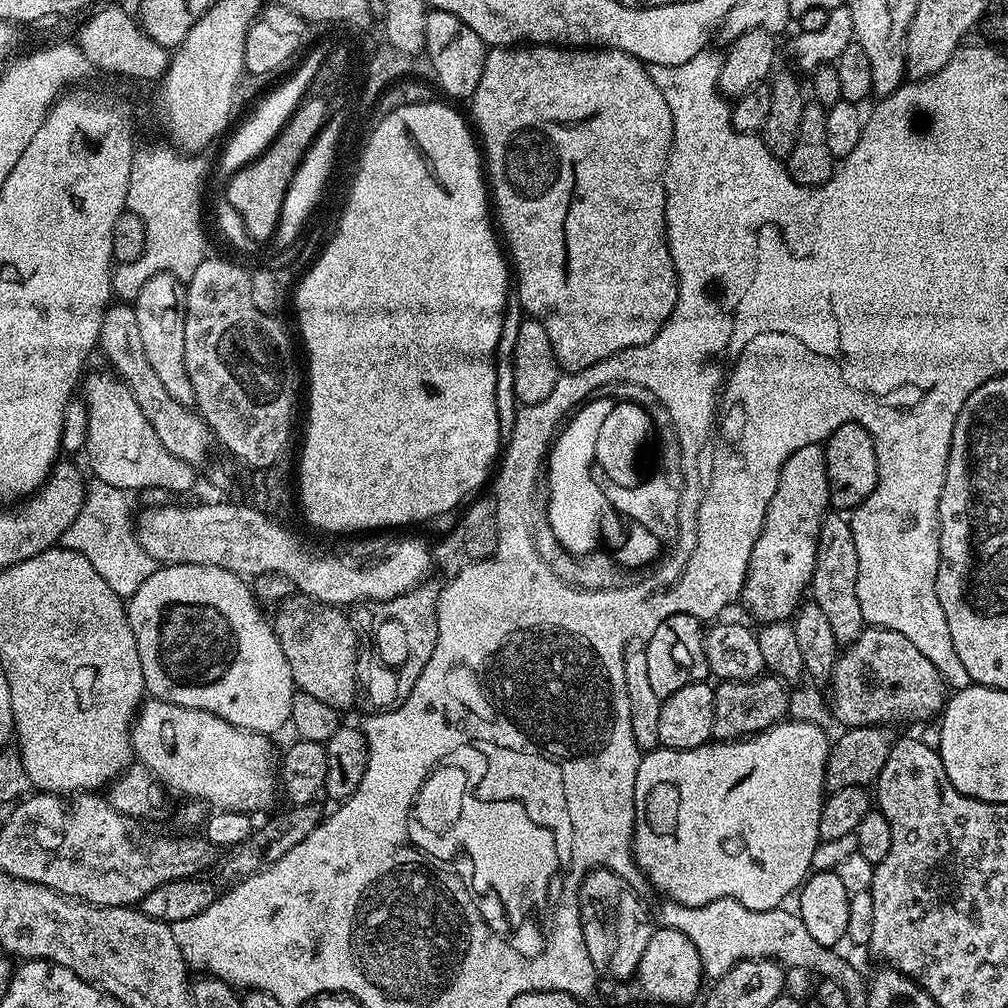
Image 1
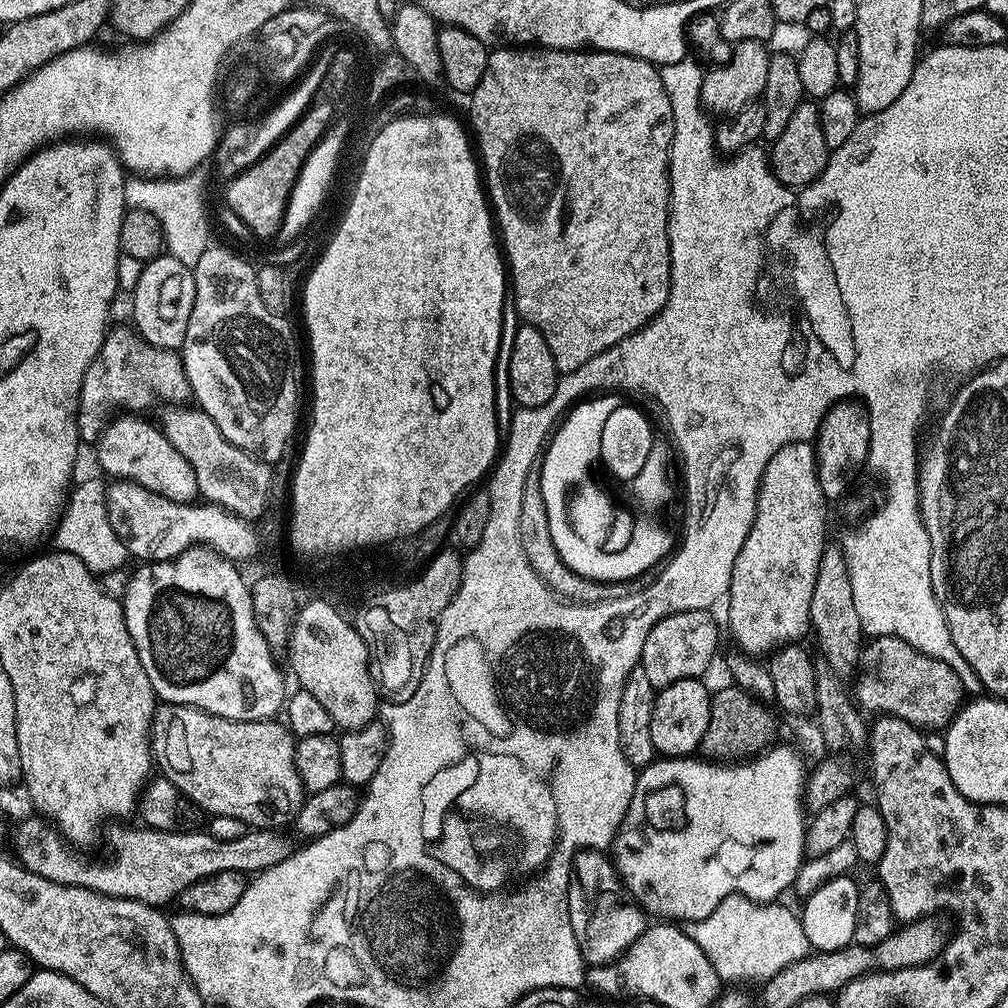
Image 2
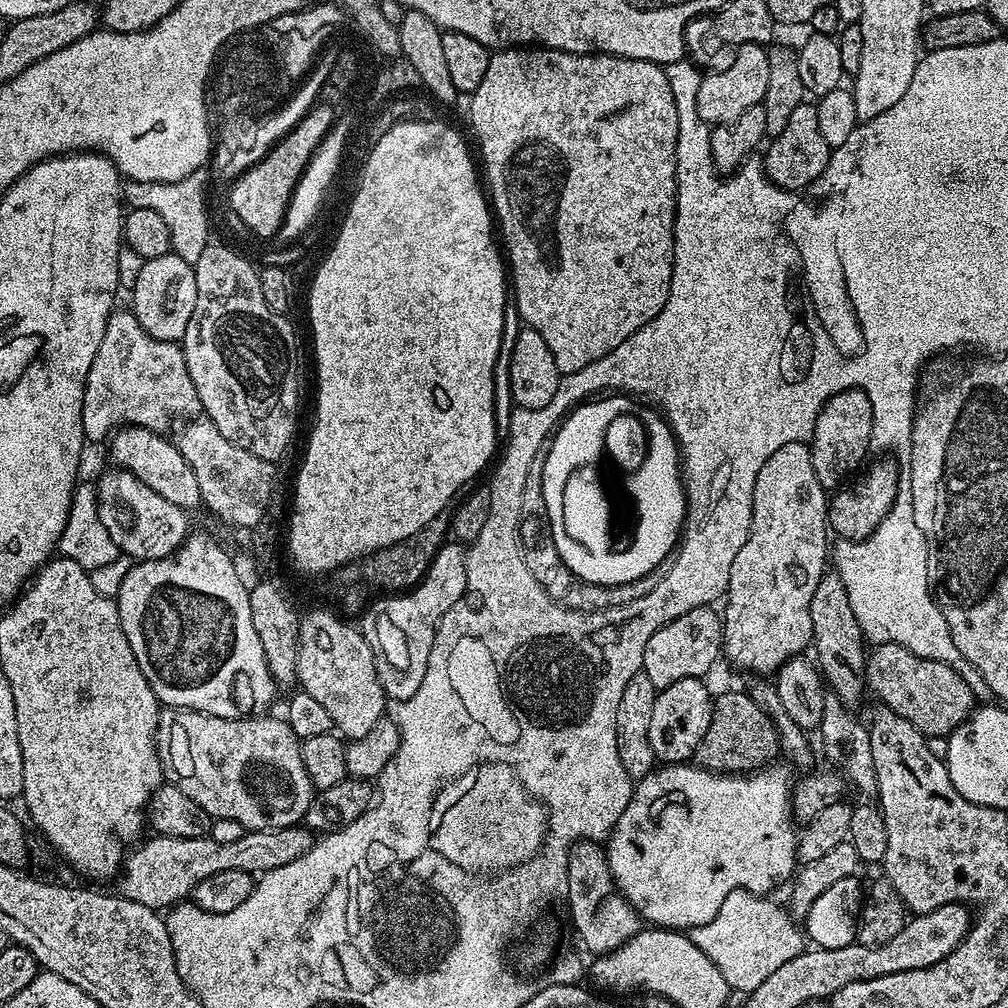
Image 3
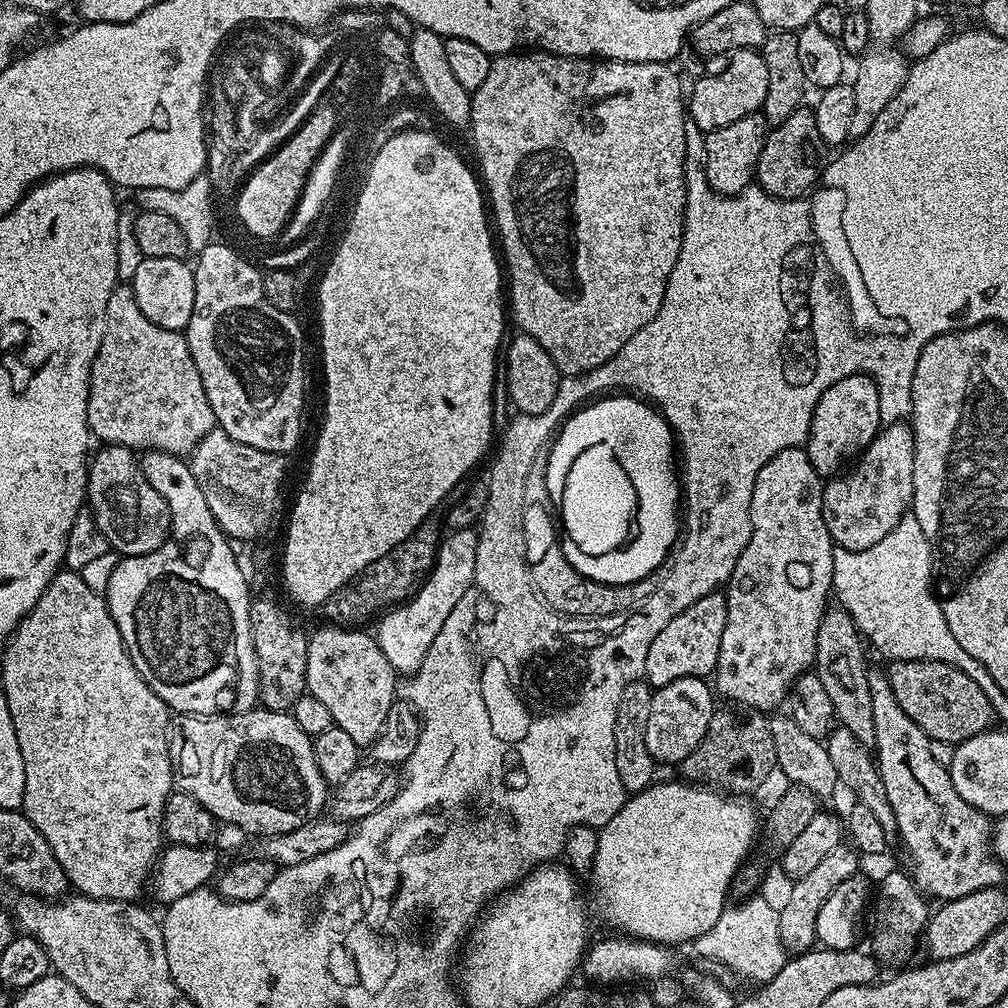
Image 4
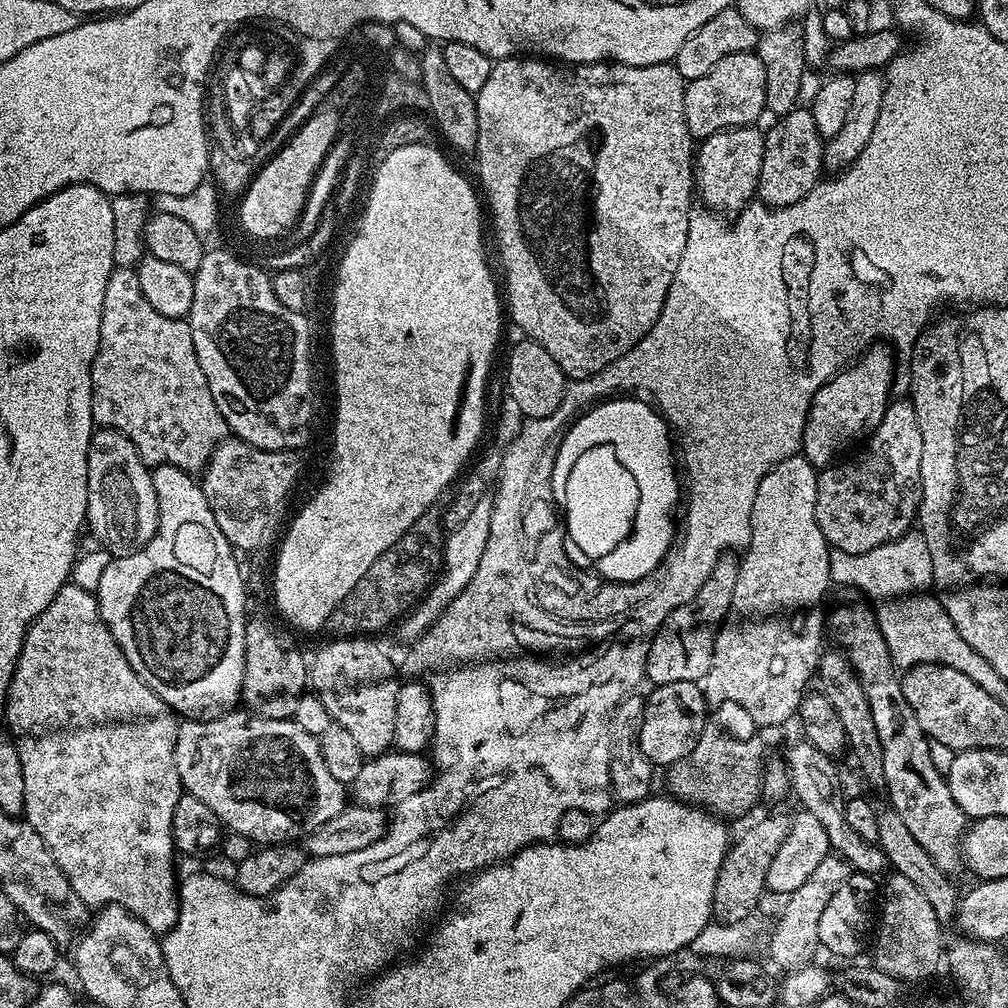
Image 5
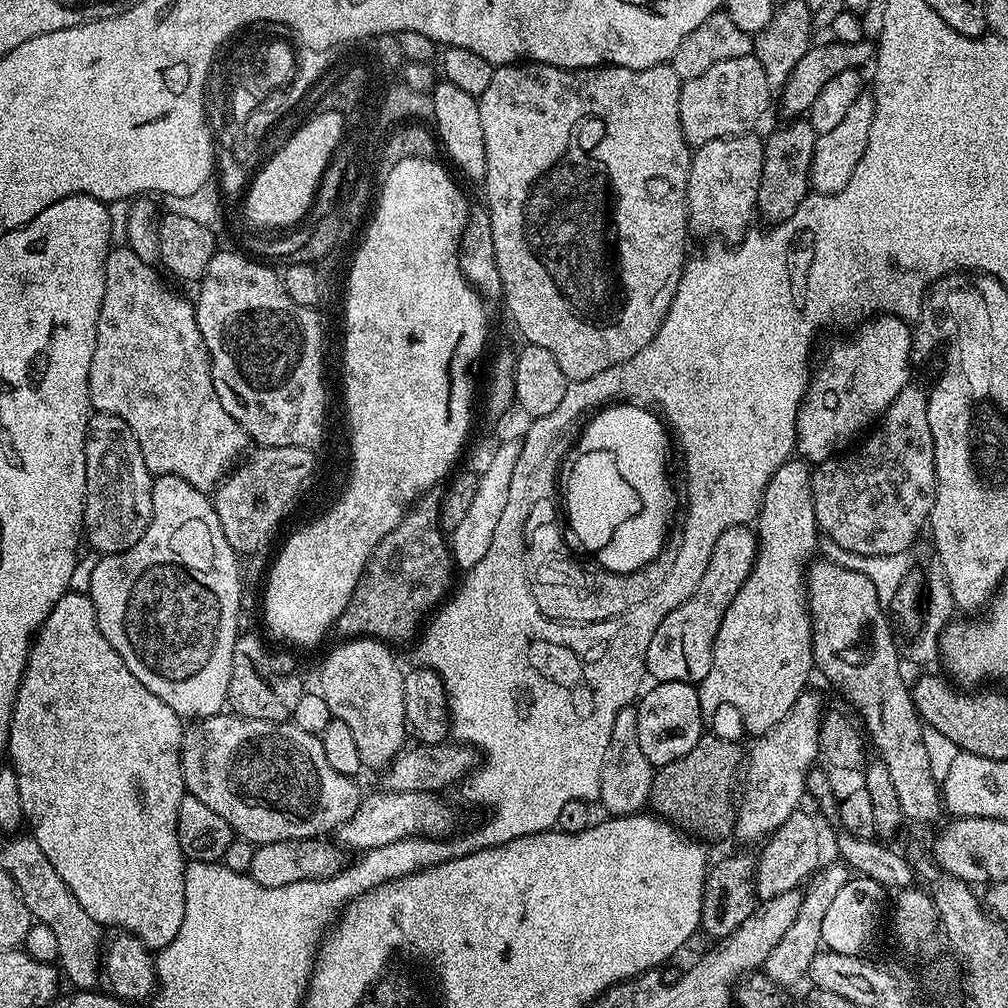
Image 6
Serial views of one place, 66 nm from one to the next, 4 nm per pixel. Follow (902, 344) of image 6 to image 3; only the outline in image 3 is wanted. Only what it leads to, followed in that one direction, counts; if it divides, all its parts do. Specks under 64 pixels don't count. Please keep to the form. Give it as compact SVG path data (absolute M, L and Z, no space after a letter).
M847 388L824 403L814 422L810 441L814 474L825 490L836 490L868 456L872 443L872 407L870 398L860 388Z

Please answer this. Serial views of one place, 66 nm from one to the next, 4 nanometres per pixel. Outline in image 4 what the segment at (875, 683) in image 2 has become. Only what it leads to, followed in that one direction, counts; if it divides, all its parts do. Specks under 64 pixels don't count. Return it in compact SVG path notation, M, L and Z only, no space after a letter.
M898 660L889 668L892 669L887 669L886 675L898 706L914 718L929 740L955 746L993 727L994 713L990 698L986 698L974 678L966 678L962 670L933 660Z

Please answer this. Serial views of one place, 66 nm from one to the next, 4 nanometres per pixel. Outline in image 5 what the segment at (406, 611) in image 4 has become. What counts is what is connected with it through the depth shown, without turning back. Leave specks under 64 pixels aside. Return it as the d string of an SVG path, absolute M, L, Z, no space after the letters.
M487 494L471 511L470 518L466 519L466 522L445 535L444 566L438 579L432 583L423 600L399 621L398 629L400 628L401 634L408 639L408 642L423 636L424 631L444 613L446 606L450 606L450 602L454 602L454 598L458 598L458 594L462 594L462 590L470 586L470 578L474 578L474 574L478 571L478 561L482 559L482 553L486 550L486 541L490 536L491 509L492 498Z

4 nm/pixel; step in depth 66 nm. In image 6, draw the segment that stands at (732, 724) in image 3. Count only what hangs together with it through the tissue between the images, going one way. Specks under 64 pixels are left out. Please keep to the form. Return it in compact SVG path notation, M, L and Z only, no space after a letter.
M711 734L700 736L690 749L690 754L682 754L682 758L674 758L674 762L659 765L653 771L651 811L688 834L735 833L737 801L734 799L734 789L745 760L745 749L740 749L734 741Z

